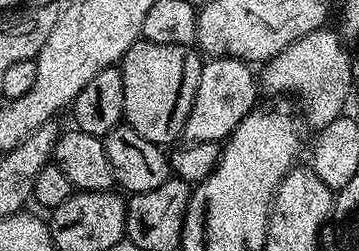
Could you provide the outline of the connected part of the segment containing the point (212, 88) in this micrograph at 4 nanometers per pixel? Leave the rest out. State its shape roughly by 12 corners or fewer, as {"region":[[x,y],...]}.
{"region":[[207,59],[182,136],[225,141],[259,103],[245,60]]}

